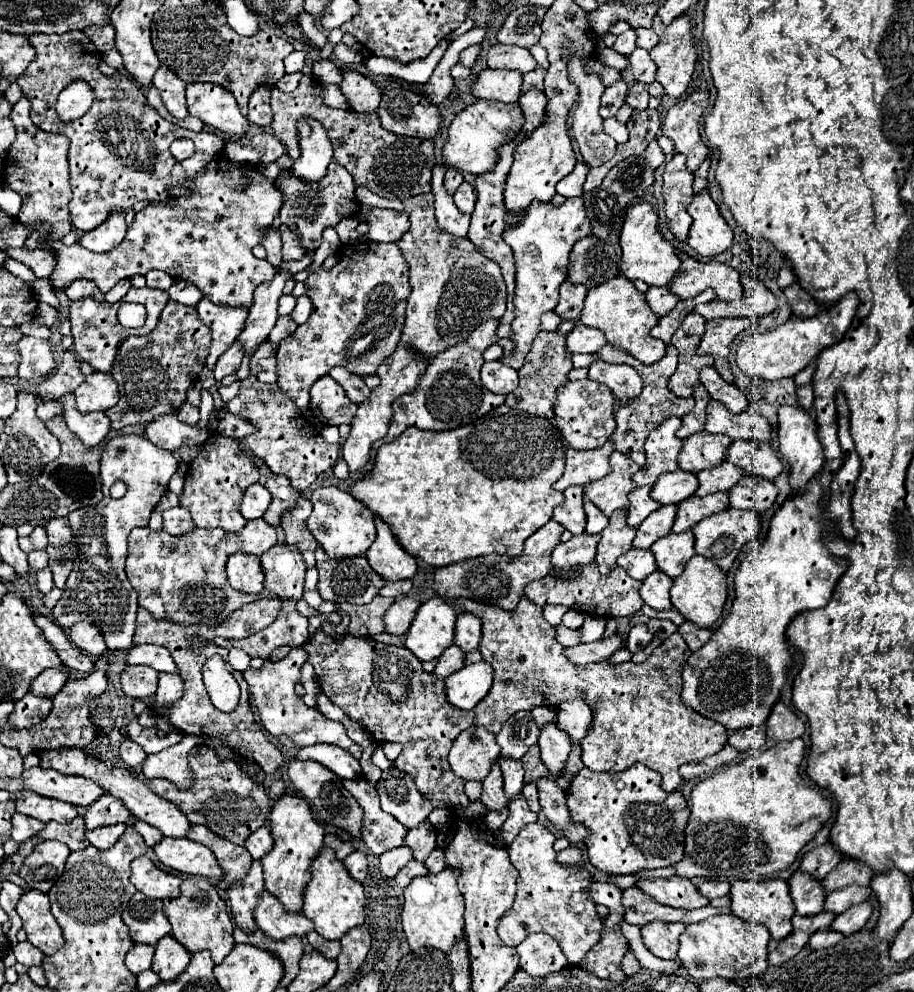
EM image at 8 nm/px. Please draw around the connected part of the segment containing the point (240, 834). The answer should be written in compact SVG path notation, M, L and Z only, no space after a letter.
M197 745L189 753L193 787L177 789L169 779L151 780L155 794L179 805L179 809L187 815L193 825L205 825L215 835L229 839L235 845L245 845L247 837L267 823L271 813L271 801L263 785L255 785L255 781L231 759L219 759L215 749L207 745Z

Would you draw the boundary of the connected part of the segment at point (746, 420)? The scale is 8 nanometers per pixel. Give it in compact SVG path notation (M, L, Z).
M713 399L707 405L705 431L729 435L731 439L753 439L761 443L767 443L771 439L771 427L759 411L747 407L743 413L733 415Z

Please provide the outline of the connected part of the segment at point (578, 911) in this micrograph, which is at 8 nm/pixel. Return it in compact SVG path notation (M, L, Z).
M541 823L525 825L515 841L507 847L509 859L519 871L517 895L513 907L499 919L497 935L509 947L519 945L529 933L547 933L553 937L570 965L577 965L585 953L599 941L601 919L595 911L595 903L587 897L585 887L593 881L593 875L579 869L563 867L555 861L553 849L555 835Z

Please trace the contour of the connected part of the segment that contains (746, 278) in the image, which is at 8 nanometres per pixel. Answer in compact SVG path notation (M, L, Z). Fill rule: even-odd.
M741 275L743 283L743 297L731 303L723 301L709 301L705 305L697 305L693 311L705 317L707 321L711 319L723 319L723 317L749 317L749 319L759 319L767 313L771 313L777 307L775 295L757 279L751 275Z

